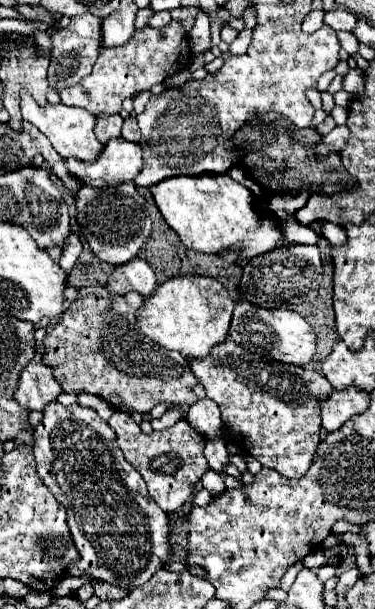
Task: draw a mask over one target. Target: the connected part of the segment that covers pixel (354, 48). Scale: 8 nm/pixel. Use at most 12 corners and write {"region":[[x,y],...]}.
{"region":[[336,33],[340,46],[350,55],[358,53],[358,41],[352,33]]}

